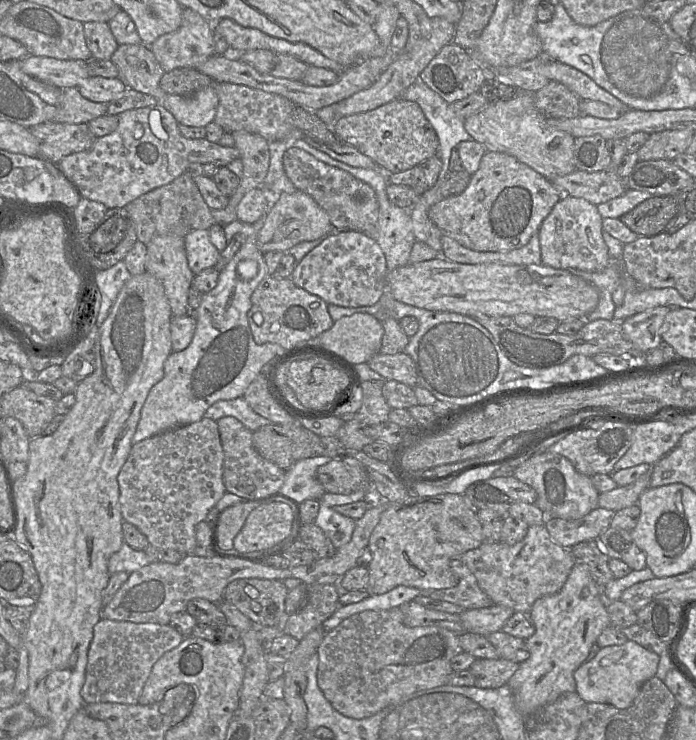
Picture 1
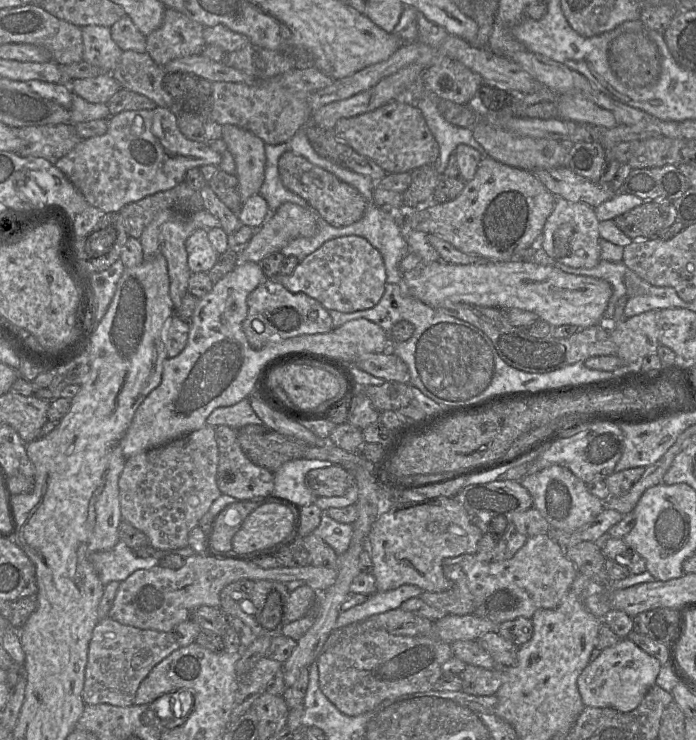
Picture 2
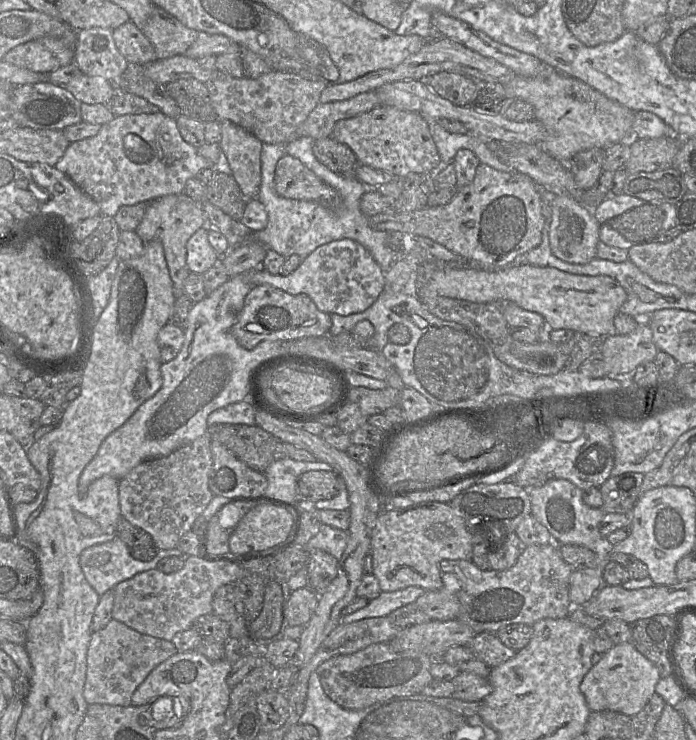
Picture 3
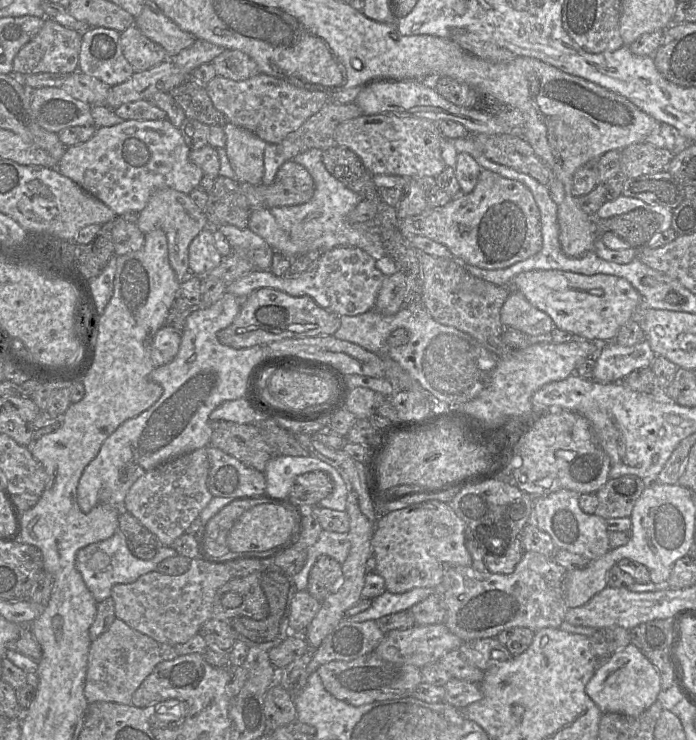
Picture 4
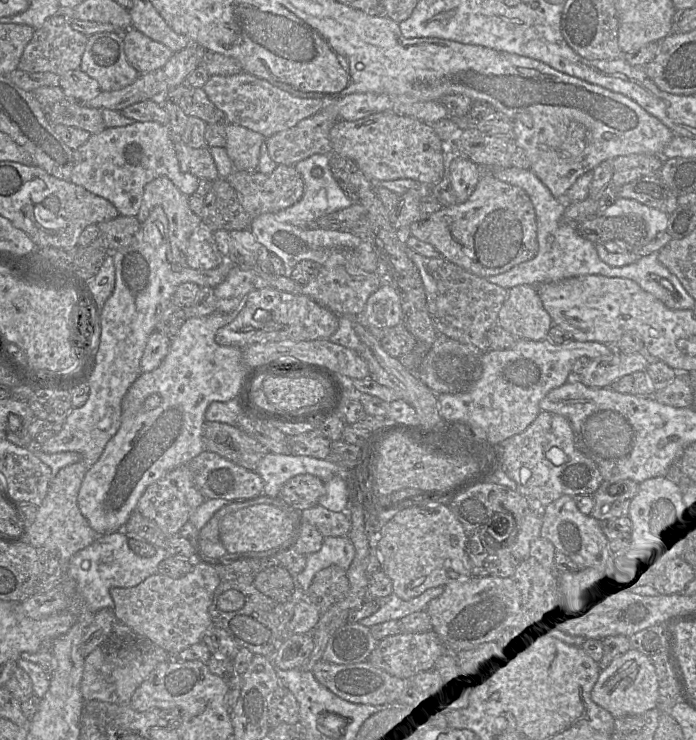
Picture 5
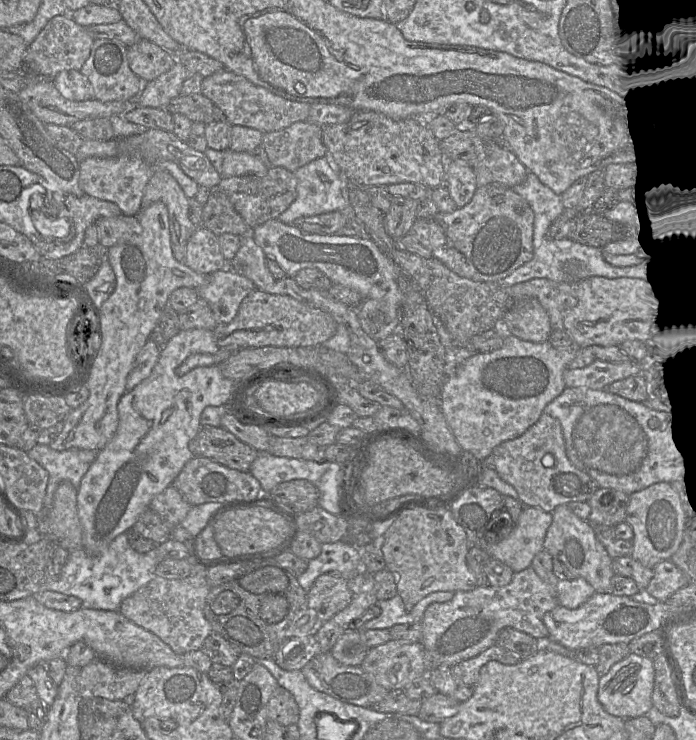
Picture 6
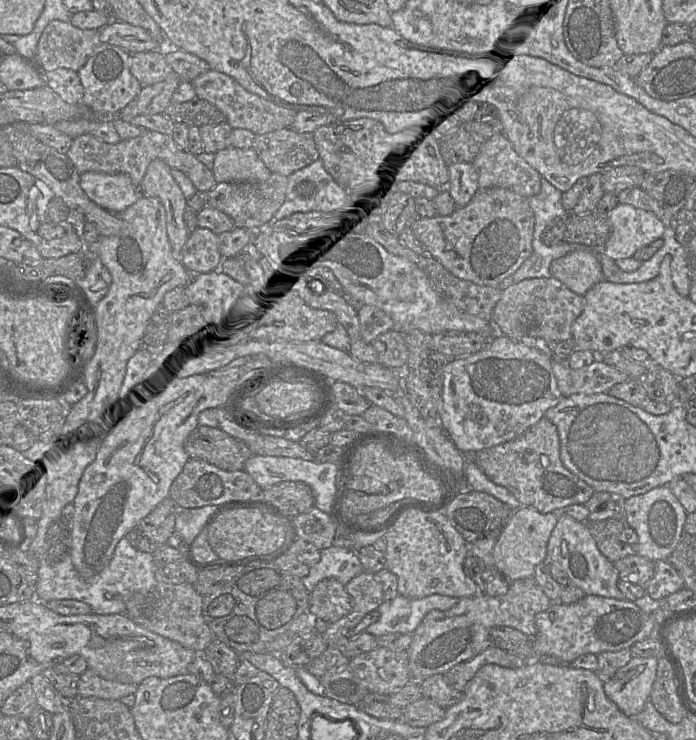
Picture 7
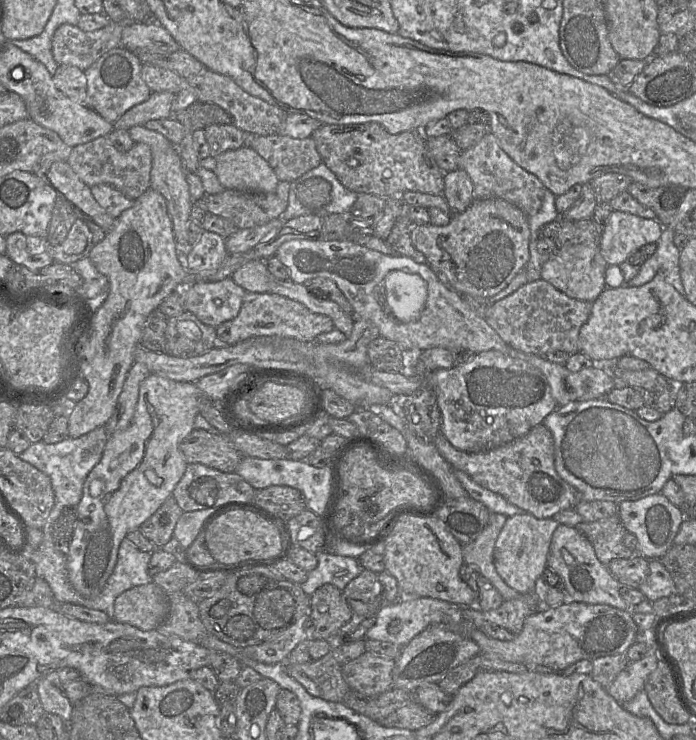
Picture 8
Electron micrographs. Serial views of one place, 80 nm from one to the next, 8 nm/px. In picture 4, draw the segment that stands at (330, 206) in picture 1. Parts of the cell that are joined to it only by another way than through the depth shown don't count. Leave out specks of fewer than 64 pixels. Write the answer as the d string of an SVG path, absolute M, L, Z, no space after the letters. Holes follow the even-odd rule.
M293 160L285 161L270 185L240 183L250 207L273 208L308 202L314 194L315 184L305 167Z

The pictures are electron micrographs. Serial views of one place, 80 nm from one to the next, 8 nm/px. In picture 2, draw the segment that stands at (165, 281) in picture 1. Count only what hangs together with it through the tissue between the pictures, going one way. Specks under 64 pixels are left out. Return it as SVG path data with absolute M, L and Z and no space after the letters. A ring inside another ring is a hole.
M205 209L191 214L180 213L176 210L163 210L145 227L139 238L144 252L144 260L152 260L158 254L162 254L166 258L170 280L170 297L175 308L181 305L183 297L188 292L188 281L192 274L188 266L186 240L197 229L209 230L214 227L221 227L221 223Z

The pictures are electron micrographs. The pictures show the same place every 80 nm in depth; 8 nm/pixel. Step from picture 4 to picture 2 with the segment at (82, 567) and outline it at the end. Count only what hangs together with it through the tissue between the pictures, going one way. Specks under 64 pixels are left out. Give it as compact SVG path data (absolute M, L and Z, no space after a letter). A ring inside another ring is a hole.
M123 541L112 549L96 551L89 555L89 562L97 573L101 583L106 586L112 581L122 582L137 570L150 569L159 565L159 560L168 554L177 554L184 558L196 555L189 546L181 549L161 550L156 558L140 558Z

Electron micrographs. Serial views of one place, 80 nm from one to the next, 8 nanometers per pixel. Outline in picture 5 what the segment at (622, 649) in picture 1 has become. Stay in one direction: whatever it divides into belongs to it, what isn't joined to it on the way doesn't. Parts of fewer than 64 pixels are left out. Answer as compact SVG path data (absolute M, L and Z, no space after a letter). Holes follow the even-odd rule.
M633 648L615 657L607 668L600 671L591 691L591 698L614 718L641 715L656 708L659 699L659 682L650 657Z

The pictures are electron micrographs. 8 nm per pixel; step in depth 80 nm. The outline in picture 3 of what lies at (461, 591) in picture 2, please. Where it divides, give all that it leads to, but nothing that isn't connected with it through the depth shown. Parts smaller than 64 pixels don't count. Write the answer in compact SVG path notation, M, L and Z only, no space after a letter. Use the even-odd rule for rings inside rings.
M451 572L442 573L442 581L442 588L425 591L415 603L431 620L449 621L456 619L460 611L458 593L461 584L458 577Z

